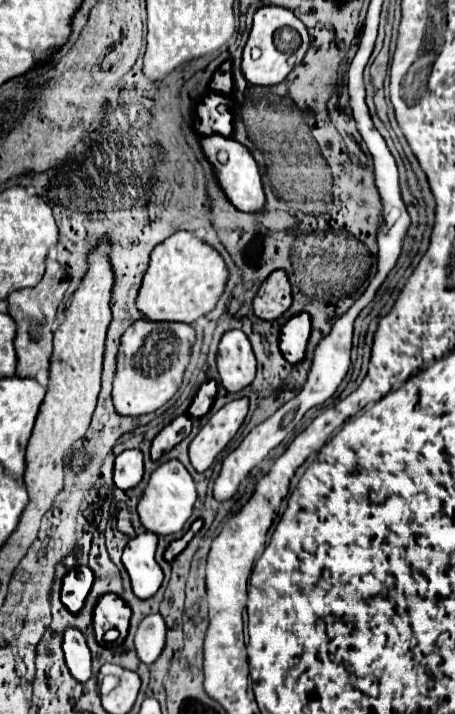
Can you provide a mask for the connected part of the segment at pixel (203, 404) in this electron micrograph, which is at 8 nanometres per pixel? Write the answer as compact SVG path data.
M207 380L199 388L199 392L197 392L197 396L195 396L195 400L193 400L191 408L189 408L189 414L195 416L195 418L201 418L203 414L207 414L209 408L211 408L211 404L213 404L213 400L215 400L215 394L217 394L215 380Z

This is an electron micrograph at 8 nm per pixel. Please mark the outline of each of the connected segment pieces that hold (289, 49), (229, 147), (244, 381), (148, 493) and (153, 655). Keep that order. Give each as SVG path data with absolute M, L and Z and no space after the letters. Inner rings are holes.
M265 6L259 8L253 16L253 26L249 32L249 40L243 48L243 60L241 60L241 72L247 78L247 82L255 86L275 86L287 78L287 74L301 64L305 52L309 48L309 34L305 24L291 12L281 6ZM253 48L261 48L261 56L257 60L251 58Z
M205 136L199 142L203 154L207 156L207 160L211 162L215 174L217 174L217 182L223 190L223 194L227 194L227 200L243 212L259 212L265 206L265 192L263 192L263 184L261 184L261 174L259 174L259 166L253 160L253 154L239 142L235 142L233 138L225 138L225 136ZM219 152L227 154L227 160L221 162L219 160Z
M229 330L223 334L217 352L217 370L227 392L239 392L253 382L257 360L251 342L241 330Z
M179 460L163 462L149 478L149 484L143 490L143 496L137 504L137 514L145 530L153 534L177 534L193 512L193 504L197 500L197 490L191 474Z
M149 614L141 620L135 634L135 652L143 664L151 664L157 660L159 652L165 646L167 626L161 614Z

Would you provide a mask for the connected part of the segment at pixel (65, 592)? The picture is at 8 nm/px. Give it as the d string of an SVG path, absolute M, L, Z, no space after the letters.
M75 566L63 576L61 602L69 608L69 612L77 614L83 608L91 584L93 584L93 572L89 570L89 566Z

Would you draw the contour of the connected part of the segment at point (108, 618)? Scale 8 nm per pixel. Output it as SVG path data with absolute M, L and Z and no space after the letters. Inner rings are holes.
M103 594L97 600L95 608L93 608L93 628L95 628L95 636L97 636L99 644L106 647L116 646L116 642L103 642L103 634L109 628L117 628L121 632L121 636L119 636L120 646L128 634L129 618L131 618L131 610L121 600L121 596L117 596L117 594Z

